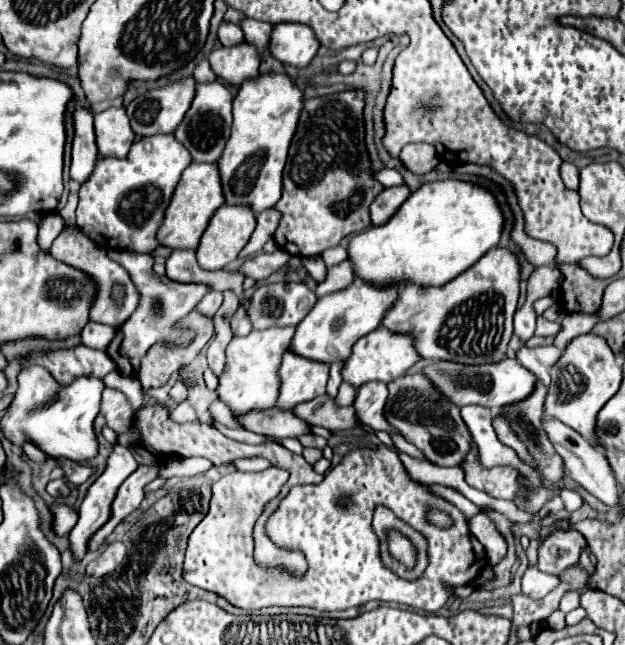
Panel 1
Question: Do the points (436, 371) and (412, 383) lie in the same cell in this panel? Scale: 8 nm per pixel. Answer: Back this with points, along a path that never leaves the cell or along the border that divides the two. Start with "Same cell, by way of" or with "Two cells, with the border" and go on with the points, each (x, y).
Two cells, with the border (422, 371), (423, 375), (426, 375), (427, 379), (430, 379), (431, 383), (434, 383), (434, 386), (446, 398), (449, 398), (456, 406), (461, 407)

